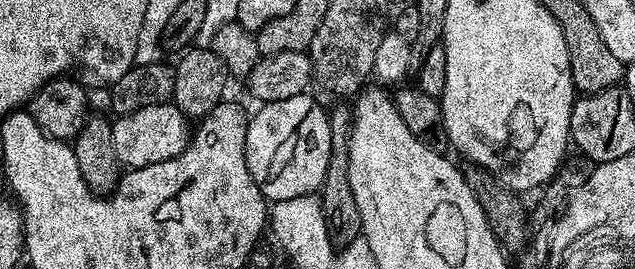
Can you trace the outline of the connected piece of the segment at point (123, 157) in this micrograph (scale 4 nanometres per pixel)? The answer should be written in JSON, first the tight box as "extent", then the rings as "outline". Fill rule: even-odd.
{"extent":[110,104,192,168],"outline":[[[173,104],[140,108],[131,114],[113,119],[110,131],[114,157],[126,168],[151,166],[157,162],[172,162],[187,150],[192,130],[186,127],[187,115]]]}

